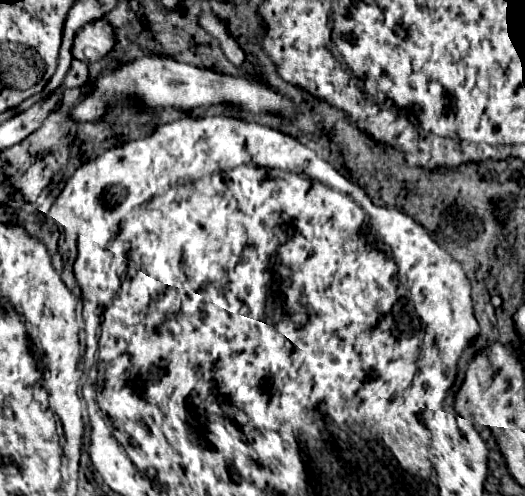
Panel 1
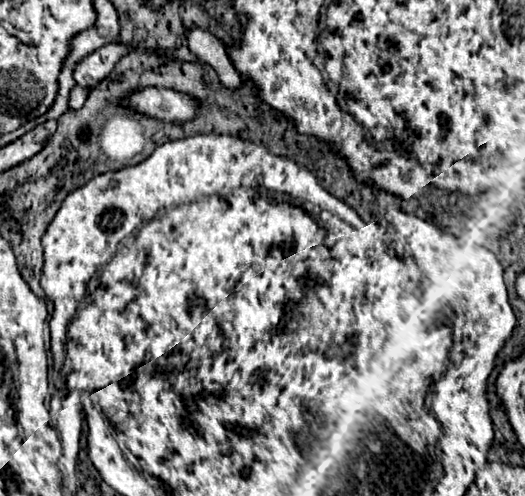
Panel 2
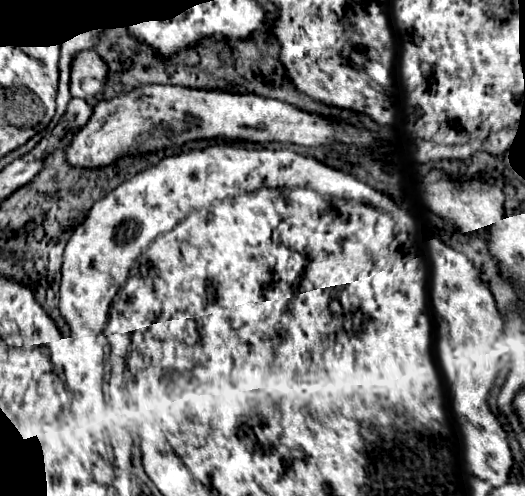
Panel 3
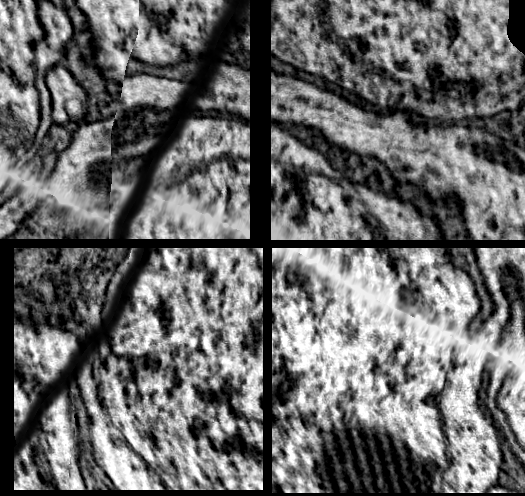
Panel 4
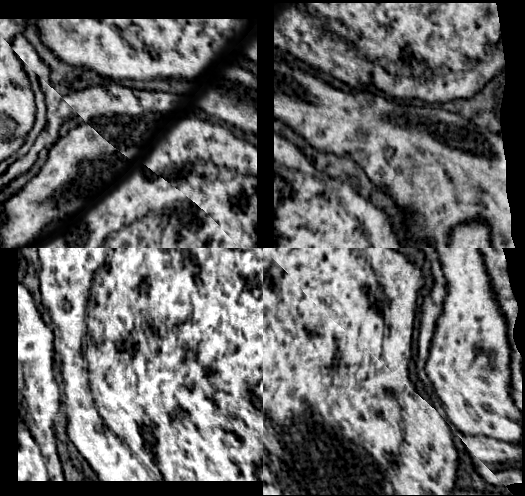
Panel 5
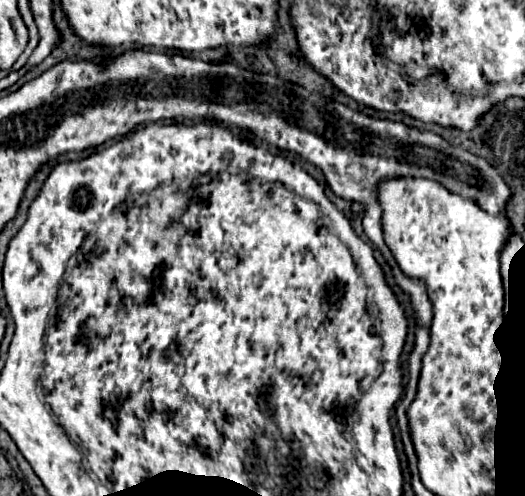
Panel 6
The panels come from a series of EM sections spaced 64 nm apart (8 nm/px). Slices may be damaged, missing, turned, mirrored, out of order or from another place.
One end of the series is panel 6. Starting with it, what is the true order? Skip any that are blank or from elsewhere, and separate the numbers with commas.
6, 5, 4, 3, 1, 2

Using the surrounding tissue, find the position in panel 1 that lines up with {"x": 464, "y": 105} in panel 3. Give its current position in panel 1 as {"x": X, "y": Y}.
{"x": 497, "y": 100}

